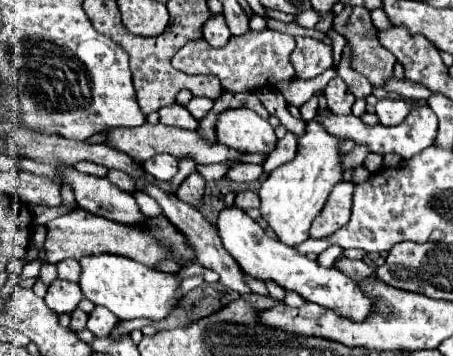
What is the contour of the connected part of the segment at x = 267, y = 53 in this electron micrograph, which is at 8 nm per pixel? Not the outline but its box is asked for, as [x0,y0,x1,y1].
[173,30,295,92]

